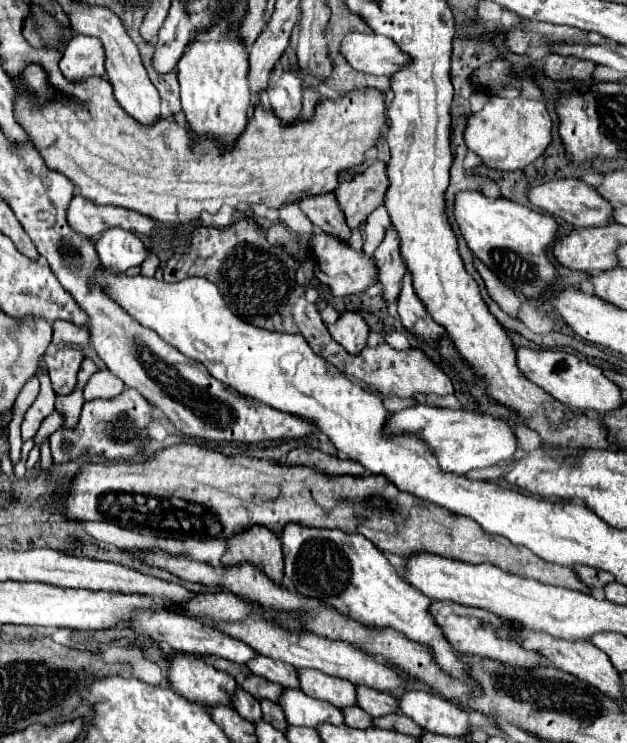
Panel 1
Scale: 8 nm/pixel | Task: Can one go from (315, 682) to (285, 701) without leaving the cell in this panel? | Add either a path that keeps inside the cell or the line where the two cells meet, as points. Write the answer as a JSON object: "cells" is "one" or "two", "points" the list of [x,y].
{"cells":"two","points":[[299,689],[312,698],[325,700],[331,705],[336,706],[336,708],[341,709]]}

